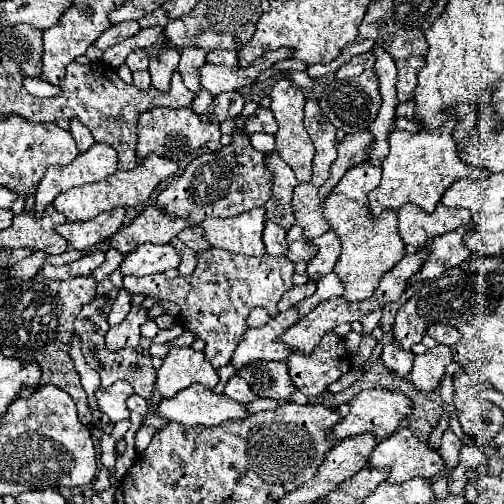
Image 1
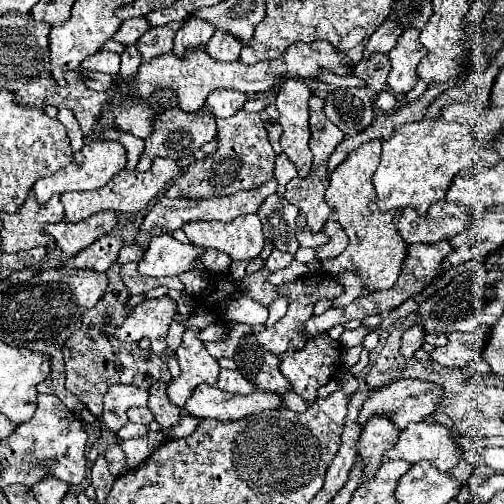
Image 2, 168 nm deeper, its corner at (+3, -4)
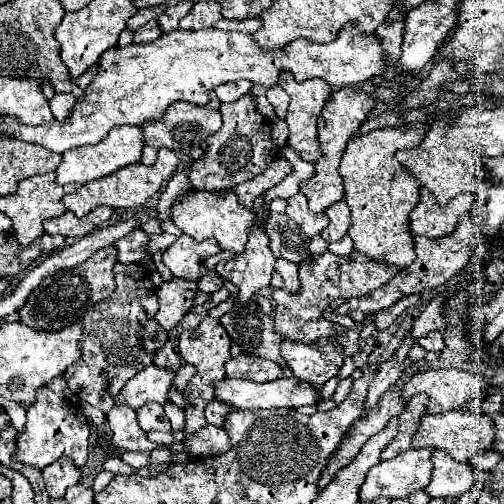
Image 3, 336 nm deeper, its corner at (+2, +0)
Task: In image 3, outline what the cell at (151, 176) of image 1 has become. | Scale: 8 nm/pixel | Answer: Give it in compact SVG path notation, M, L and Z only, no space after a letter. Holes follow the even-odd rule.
M160 149L158 151L158 159L152 167L146 167L142 163L132 163L128 167L122 167L118 171L114 171L112 175L106 175L98 181L90 181L84 187L80 187L74 193L68 193L62 197L64 205L68 211L72 211L76 217L88 215L92 209L100 207L100 205L108 205L114 209L130 209L130 207L140 207L142 203L146 203L154 193L158 193L158 189L162 187L164 181L168 181L178 167L178 159L174 155L174 151L170 149Z

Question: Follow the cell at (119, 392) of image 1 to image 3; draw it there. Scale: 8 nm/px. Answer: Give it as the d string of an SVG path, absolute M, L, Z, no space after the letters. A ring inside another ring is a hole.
M150 365L136 373L120 391L114 395L116 405L128 405L132 409L140 409L144 403L156 401L160 405L168 399L168 387L174 379L174 373Z

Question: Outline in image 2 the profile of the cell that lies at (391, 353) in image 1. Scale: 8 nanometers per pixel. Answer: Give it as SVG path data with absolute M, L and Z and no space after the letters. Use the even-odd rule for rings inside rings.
M413 325L411 329L407 329L401 337L401 353L405 357L413 357L413 353L423 345L423 335L425 335L425 329L421 325Z

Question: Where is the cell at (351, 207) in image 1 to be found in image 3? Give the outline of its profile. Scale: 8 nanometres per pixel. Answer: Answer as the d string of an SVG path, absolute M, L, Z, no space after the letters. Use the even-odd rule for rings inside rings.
M410 123L410 125L400 127L400 129L390 127L390 129L370 131L368 135L356 135L348 141L346 151L342 155L342 161L340 161L340 167L338 167L340 175L344 177L344 191L346 191L344 199L352 211L352 225L348 229L348 235L354 241L354 249L360 251L370 261L394 265L400 271L410 267L414 263L414 257L416 257L412 233L408 229L408 219L410 219L410 211L418 203L420 183L406 169L402 169L402 165L398 161L394 161L394 153L398 149L410 149L410 147L418 145L428 127L430 127L430 123L414 123L414 125Z

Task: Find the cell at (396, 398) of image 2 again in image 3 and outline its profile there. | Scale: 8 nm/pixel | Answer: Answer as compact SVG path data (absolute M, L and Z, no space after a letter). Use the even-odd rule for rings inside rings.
M430 369L416 373L404 383L402 397L410 399L418 393L428 395L426 413L444 413L462 409L468 399L484 399L488 385L478 381L474 375L456 369Z

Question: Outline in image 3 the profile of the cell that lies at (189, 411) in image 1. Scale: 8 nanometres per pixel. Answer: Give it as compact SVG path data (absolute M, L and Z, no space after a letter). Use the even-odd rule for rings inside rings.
M280 377L270 383L254 383L244 379L222 379L214 383L214 399L220 403L230 405L232 409L270 409L270 407L300 407L300 405L312 405L318 401L316 389L310 385L302 385L296 377Z

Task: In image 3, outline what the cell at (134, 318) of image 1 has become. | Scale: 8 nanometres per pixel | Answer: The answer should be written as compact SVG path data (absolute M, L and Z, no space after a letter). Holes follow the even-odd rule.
M174 277L172 281L162 283L156 291L160 303L160 309L156 313L158 325L162 325L162 329L166 331L172 331L178 325L178 321L186 315L186 311L194 305L192 303L194 293L196 293L196 281Z

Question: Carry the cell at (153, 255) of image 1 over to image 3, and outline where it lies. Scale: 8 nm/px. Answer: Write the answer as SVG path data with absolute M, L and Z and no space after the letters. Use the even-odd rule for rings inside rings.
M180 235L178 241L162 253L162 263L172 271L174 277L198 281L206 273L204 261L210 255L216 255L218 251L220 247L214 239L198 243L186 235Z

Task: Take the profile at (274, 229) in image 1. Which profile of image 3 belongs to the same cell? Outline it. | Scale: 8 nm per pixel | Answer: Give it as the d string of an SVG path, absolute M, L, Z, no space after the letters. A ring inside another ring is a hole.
M276 259L276 265L274 265L274 273L272 273L272 283L274 287L282 287L290 293L296 293L298 291L298 265L292 263L292 261L286 261L286 259Z

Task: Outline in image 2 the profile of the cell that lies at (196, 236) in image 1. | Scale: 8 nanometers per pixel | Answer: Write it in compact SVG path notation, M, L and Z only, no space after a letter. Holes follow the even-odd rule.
M207 249L205 255L201 257L201 263L213 273L227 273L229 265L231 265L231 257L225 253L219 253L215 249Z

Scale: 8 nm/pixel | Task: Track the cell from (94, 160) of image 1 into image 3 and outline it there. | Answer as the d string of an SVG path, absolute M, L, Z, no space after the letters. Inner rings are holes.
M118 127L112 129L110 135L98 143L98 145L86 145L86 147L76 147L70 149L66 153L62 153L62 163L56 169L56 181L66 185L66 183L90 183L94 179L106 177L110 173L114 173L116 169L122 169L130 163L138 163L140 155L142 155L142 131L140 127Z

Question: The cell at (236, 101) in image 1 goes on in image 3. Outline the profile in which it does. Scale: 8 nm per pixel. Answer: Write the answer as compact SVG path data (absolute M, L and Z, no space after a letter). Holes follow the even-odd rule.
M238 81L238 83L218 85L218 87L214 89L214 93L218 95L218 99L220 99L222 103L232 103L232 101L244 97L250 89L252 89L252 83L250 83L250 81Z

